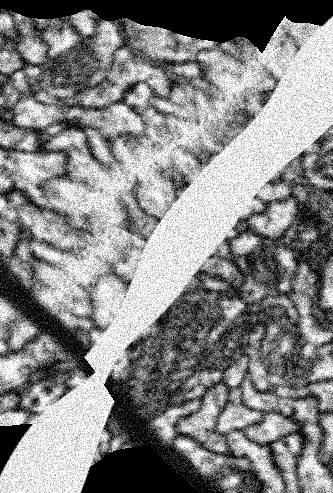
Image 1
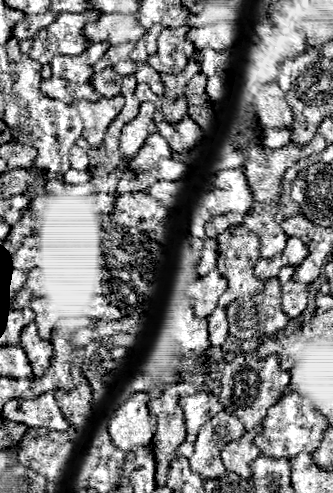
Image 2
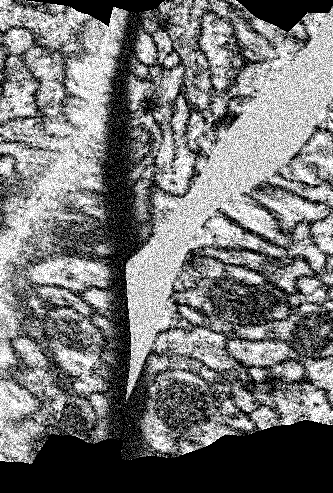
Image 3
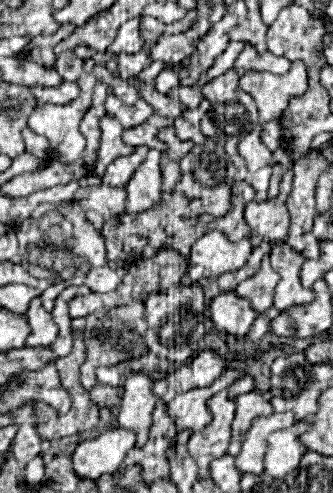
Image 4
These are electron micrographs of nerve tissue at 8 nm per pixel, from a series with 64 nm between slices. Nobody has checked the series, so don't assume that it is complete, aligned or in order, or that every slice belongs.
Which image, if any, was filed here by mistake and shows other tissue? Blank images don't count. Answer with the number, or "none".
none

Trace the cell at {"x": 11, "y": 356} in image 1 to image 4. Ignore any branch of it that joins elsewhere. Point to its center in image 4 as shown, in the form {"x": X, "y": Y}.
{"x": 2, "y": 109}

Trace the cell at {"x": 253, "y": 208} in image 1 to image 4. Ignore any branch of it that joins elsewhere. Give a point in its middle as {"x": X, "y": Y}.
{"x": 259, "y": 290}

